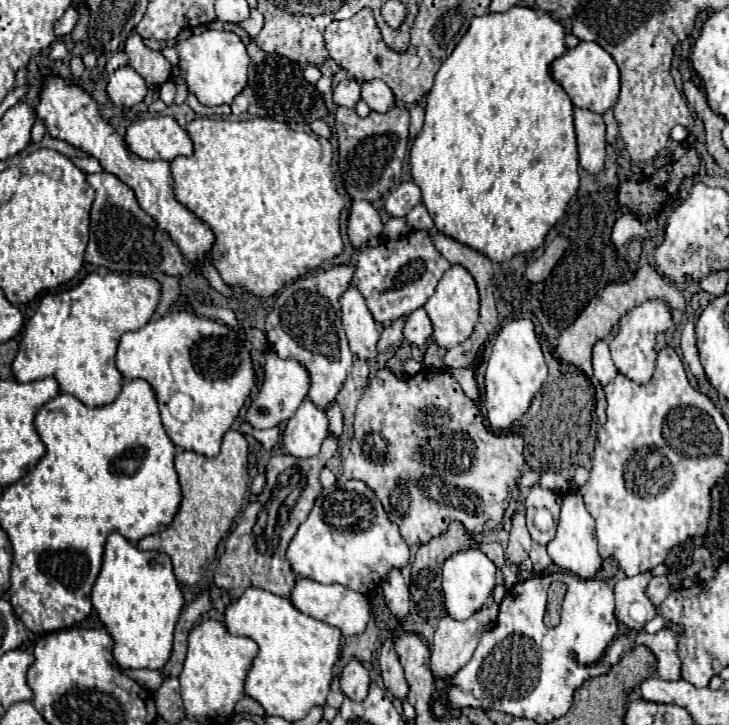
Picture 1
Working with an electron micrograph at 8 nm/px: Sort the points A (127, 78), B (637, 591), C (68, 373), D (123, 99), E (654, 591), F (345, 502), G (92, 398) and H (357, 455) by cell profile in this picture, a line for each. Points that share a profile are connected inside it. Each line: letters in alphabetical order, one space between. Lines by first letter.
A D
B
C G
E
F
H

